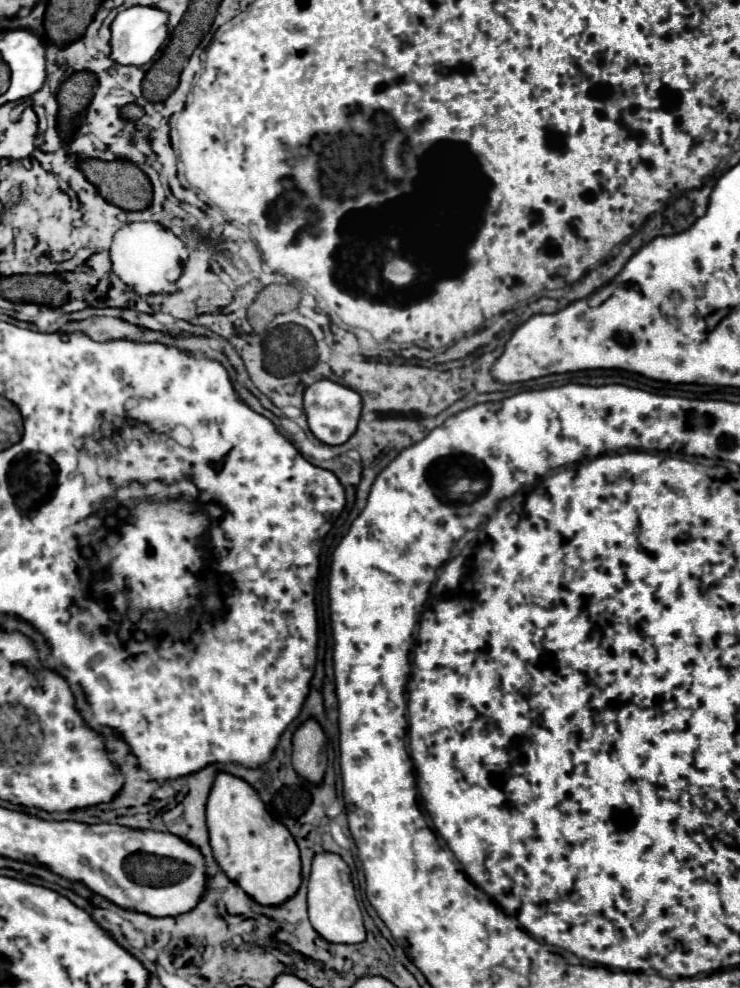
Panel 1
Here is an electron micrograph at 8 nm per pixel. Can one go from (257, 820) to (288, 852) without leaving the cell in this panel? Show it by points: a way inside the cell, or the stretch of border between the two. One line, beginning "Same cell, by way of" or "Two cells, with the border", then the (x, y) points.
Same cell, by way of (271, 843)

